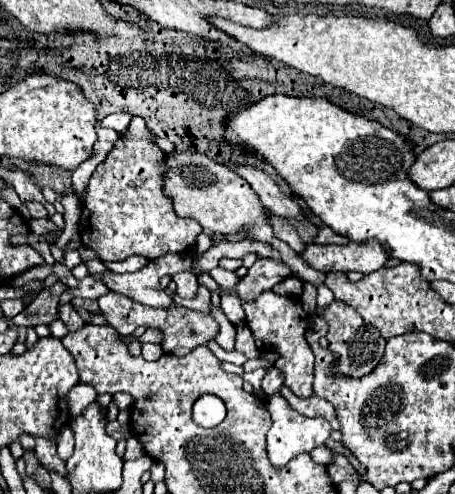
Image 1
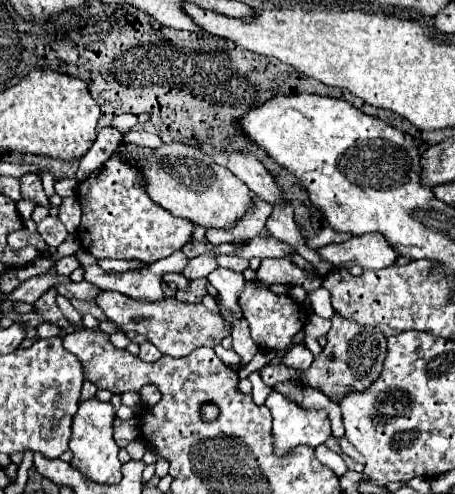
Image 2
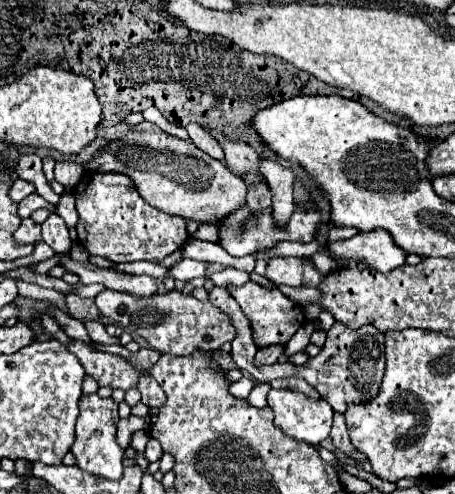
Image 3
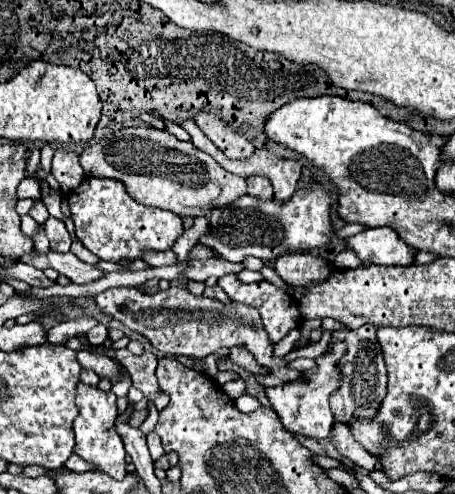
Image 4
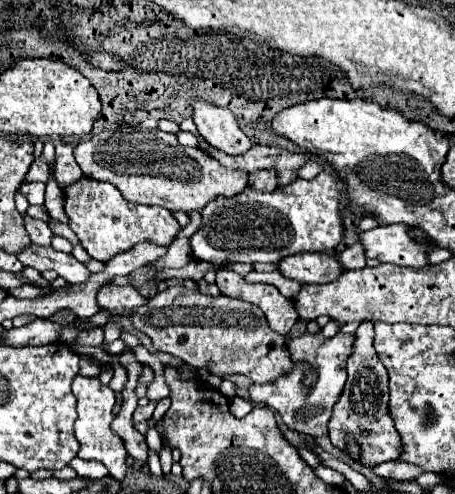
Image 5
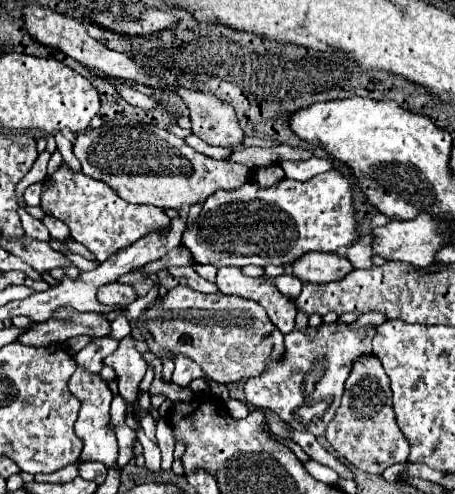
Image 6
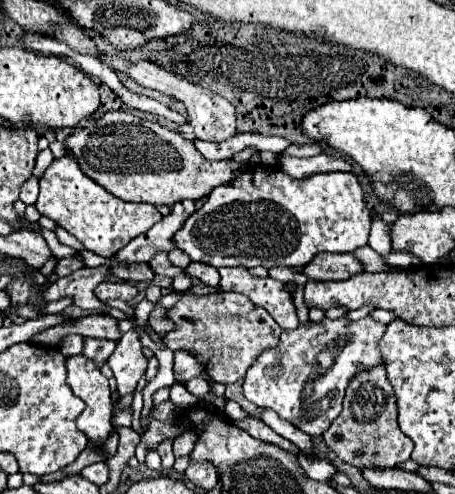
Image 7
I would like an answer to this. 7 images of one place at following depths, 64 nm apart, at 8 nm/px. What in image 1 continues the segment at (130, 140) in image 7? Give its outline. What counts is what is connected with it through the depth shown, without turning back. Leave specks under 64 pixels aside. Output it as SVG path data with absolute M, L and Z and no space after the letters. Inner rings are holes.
M176 152L168 156L168 176L164 192L172 196L178 216L194 218L206 234L238 234L246 230L250 240L270 244L274 238L270 216L264 204L252 192L250 184L234 170L210 160L198 152Z

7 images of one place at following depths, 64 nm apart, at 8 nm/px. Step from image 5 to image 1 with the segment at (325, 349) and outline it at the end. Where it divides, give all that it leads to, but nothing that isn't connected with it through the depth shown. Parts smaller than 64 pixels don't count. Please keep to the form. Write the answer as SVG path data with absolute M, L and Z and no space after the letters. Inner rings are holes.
M270 396L266 400L266 408L272 416L272 428L268 430L268 458L274 466L286 466L292 458L300 456L300 454L310 454L316 446L324 444L326 438L330 436L332 428L324 418L308 418L298 414L296 410L292 410L288 406L288 402L282 396Z

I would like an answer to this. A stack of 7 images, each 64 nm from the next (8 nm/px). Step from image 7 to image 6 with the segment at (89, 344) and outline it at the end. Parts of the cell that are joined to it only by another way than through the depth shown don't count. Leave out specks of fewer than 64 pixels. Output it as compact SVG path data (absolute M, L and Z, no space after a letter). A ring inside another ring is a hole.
M108 336L96 338L92 344L88 344L82 352L76 354L76 362L78 362L84 370L88 370L88 372L92 372L92 374L98 374L98 372L102 370L102 366L104 366L102 360L104 360L106 356L110 356L112 352L116 352L116 348L118 348L118 340L108 338Z

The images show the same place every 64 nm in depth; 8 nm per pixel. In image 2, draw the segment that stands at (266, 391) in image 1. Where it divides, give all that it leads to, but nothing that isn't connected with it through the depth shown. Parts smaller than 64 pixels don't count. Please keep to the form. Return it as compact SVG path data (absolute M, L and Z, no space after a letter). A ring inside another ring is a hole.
M274 364L274 366L264 366L260 370L264 384L268 384L270 388L278 382L286 382L292 380L292 376L296 376L296 372L292 372L292 368L284 368L284 364Z

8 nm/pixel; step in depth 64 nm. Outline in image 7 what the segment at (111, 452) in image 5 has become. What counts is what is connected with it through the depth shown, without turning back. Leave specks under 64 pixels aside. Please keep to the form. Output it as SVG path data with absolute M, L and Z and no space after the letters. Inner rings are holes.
M78 354L68 358L68 386L86 404L86 408L76 420L78 430L88 438L88 444L94 448L94 452L104 454L104 442L112 436L112 430L114 430L112 428L112 396L110 396L112 392L108 386L108 378L94 364L90 364L90 360L84 360L84 356Z

